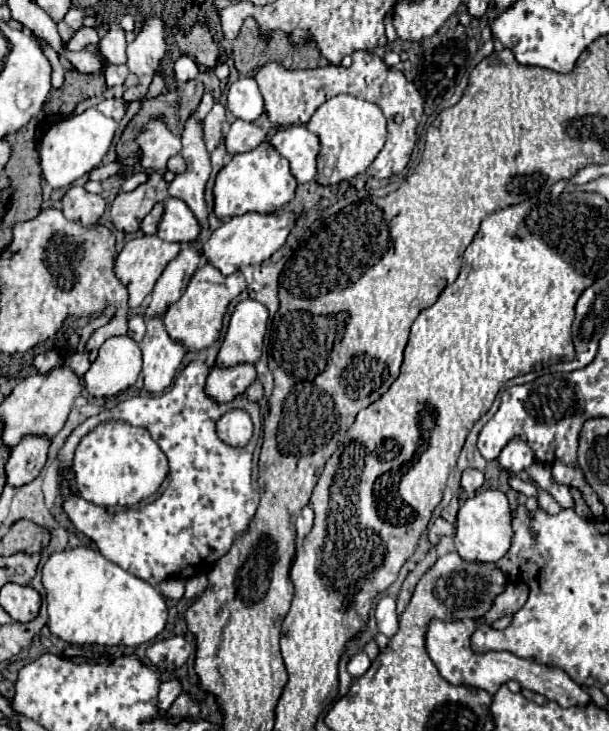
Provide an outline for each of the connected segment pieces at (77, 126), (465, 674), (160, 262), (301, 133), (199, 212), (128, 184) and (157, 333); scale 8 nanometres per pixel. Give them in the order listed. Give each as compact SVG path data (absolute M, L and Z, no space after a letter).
M87 109L79 115L67 117L53 125L39 145L39 165L43 169L43 177L47 179L47 183L51 187L69 187L73 181L81 179L93 167L97 167L107 155L117 127L119 123L115 119L105 117L97 109Z
M433 619L429 625L429 631L427 631L429 657L433 659L441 677L447 679L449 683L485 689L487 693L495 695L501 685L505 685L509 679L515 679L525 689L541 693L547 699L557 701L561 707L571 707L571 705L583 707L583 705L591 703L591 697L587 695L587 691L583 687L579 687L577 683L573 683L569 679L569 675L563 673L561 669L549 669L545 665L531 663L529 659L521 659L521 657L507 653L507 651L501 651L501 653L491 651L485 655L475 653L471 649L471 635L475 629L477 629L477 625L471 619L461 619L461 621L437 621L437 619Z
M143 235L137 239L131 239L123 251L117 255L115 259L115 275L117 279L127 287L129 291L129 307L139 307L143 303L143 299L153 291L155 281L159 279L159 275L163 273L163 269L167 267L169 261L173 261L181 251L179 243L167 243L161 241L157 235Z
M291 125L279 129L269 143L281 157L289 161L291 173L297 179L297 183L307 183L315 179L319 139L315 139L315 135L311 135L311 131L307 131L305 125Z
M195 115L185 121L181 143L181 155L187 163L187 171L175 175L175 179L169 183L169 195L185 201L199 219L201 229L207 229L207 205L203 191L211 175L211 163L203 141L203 121L199 121Z
M138 172L126 179L121 185L121 190L129 192L134 190L140 184L144 183L148 179L148 175L144 172Z
M161 317L147 321L147 333L139 343L143 353L143 379L147 393L163 393L175 379L185 349L167 335Z

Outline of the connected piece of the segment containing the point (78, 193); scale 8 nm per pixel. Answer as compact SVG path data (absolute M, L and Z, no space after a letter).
M73 185L65 193L61 203L63 203L63 215L83 225L95 225L105 211L103 197L85 191L81 185Z

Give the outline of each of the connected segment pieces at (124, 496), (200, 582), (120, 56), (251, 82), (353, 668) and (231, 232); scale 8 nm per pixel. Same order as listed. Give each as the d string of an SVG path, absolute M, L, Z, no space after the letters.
M107 421L81 439L75 451L73 467L77 491L85 501L99 507L127 507L153 495L169 473L167 457L151 439L147 429L127 423Z
M205 575L189 577L189 579L185 581L185 597L187 597L187 599L197 597L199 593L203 593L205 587L207 587L207 577L205 577Z
M111 27L111 29L103 35L99 47L101 47L101 53L105 55L105 59L107 59L109 63L113 63L113 65L123 65L123 63L127 61L127 57L125 57L127 41L125 41L125 31L123 31L121 27Z
M237 79L227 93L227 109L243 121L255 121L263 113L263 97L255 79Z
M357 653L355 657L349 659L347 669L349 669L349 673L353 675L353 679L359 679L359 677L369 669L369 665L371 665L371 661L369 661L367 653Z
M281 209L271 215L245 213L239 217L231 217L219 229L215 229L207 241L201 243L201 255L207 259L209 265L219 269L225 277L235 271L241 271L247 265L259 265L267 261L285 243L289 231L295 225L295 219L297 215L287 209Z

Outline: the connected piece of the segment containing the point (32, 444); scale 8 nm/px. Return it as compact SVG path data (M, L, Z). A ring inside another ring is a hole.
M39 437L23 439L13 451L5 465L5 479L11 487L21 487L31 483L43 469L47 459L47 449L51 441Z

